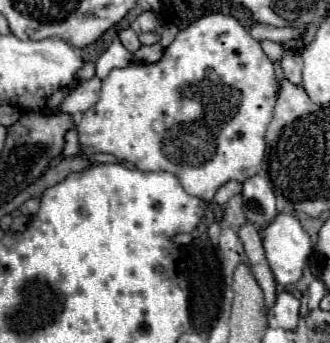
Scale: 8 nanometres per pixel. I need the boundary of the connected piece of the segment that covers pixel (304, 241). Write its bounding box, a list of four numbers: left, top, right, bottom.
[263,212,313,286]

